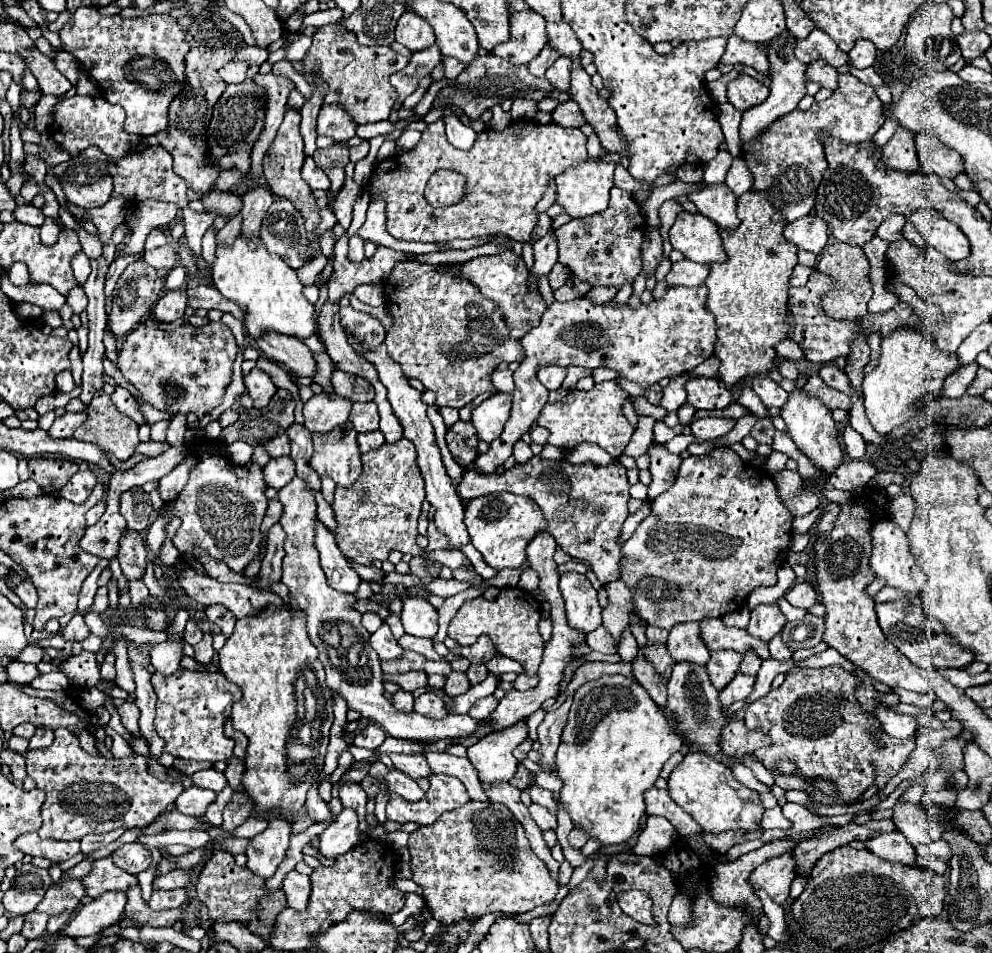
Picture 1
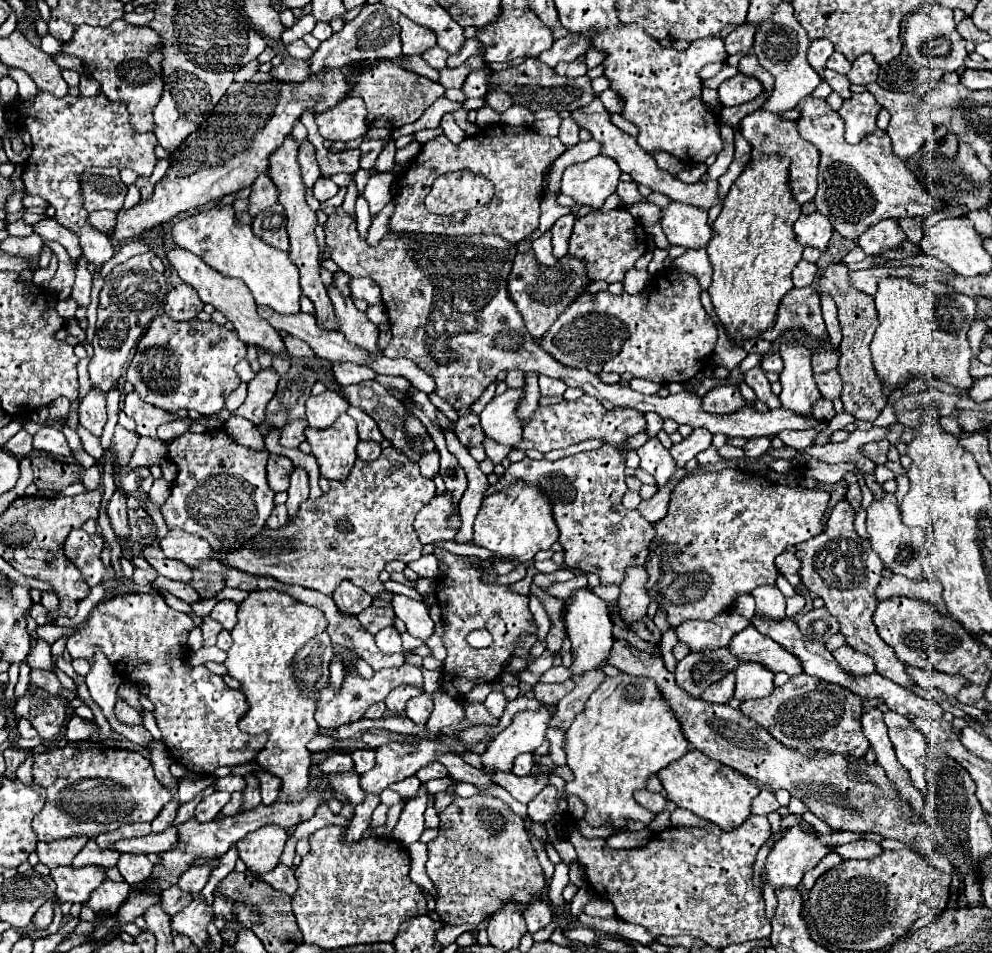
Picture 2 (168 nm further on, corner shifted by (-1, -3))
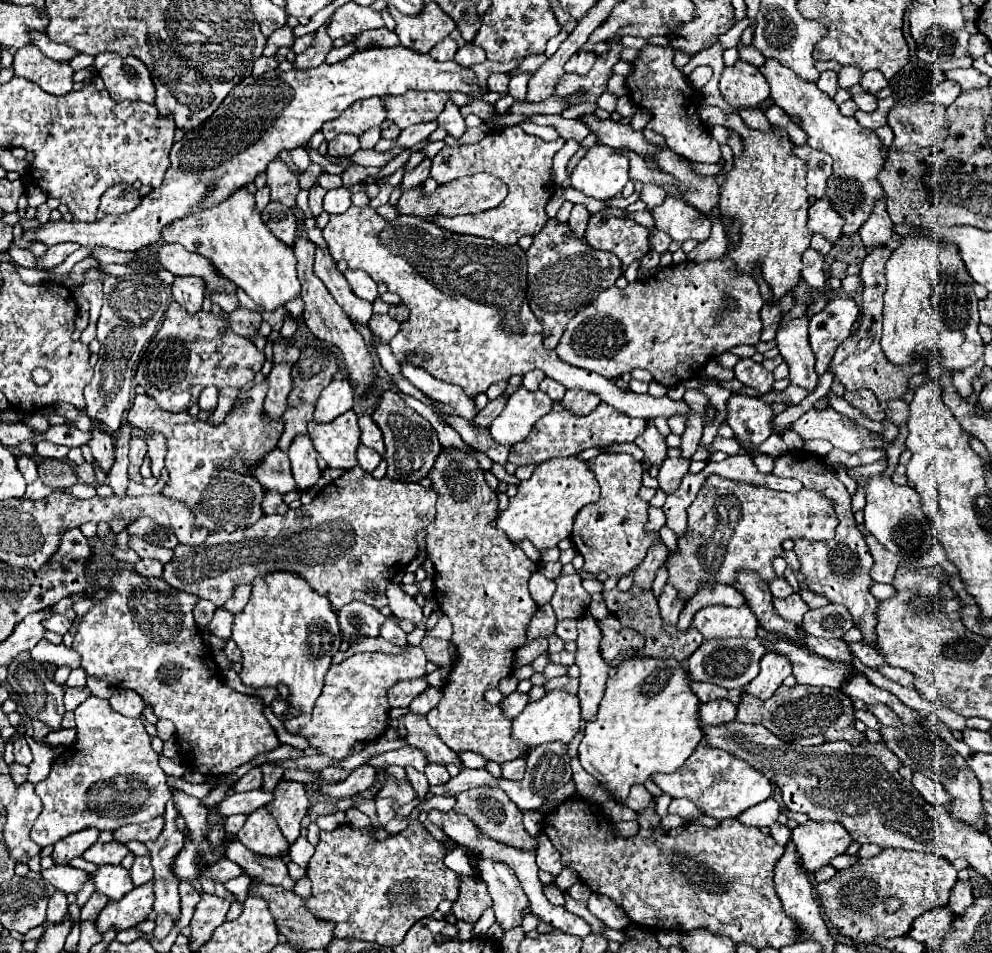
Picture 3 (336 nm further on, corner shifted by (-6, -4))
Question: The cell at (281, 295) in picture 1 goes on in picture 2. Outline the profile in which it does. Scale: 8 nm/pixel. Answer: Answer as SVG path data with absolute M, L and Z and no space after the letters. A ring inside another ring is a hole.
M211 206L209 210L195 212L189 218L183 218L173 224L171 238L179 248L185 248L201 256L211 268L229 278L239 278L247 284L257 304L265 304L279 314L297 314L299 312L299 274L289 254L265 244L259 236L253 234L251 226L237 224L233 206Z

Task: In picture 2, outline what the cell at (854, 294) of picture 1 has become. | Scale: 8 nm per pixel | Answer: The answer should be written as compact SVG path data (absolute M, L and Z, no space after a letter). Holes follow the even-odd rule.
M833 264L825 270L823 278L819 280L819 290L829 292L839 308L839 324L843 330L843 340L839 344L839 372L843 378L843 392L841 392L841 402L849 414L853 414L857 420L875 420L881 410L887 404L887 396L883 392L881 382L875 378L875 368L871 362L871 352L869 344L873 340L873 334L877 330L877 310L873 296L867 296L859 290L855 290L849 284L849 270L845 264Z

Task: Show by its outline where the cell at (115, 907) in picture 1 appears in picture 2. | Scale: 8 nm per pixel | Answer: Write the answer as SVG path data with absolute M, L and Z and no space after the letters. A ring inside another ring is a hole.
M105 880L99 888L95 888L95 892L91 892L89 898L89 908L99 912L99 910L109 910L109 912L117 912L121 902L129 896L131 886L127 882L113 882L113 880Z

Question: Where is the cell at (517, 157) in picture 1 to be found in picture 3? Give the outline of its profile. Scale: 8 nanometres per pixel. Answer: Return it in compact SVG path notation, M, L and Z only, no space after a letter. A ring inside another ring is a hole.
M520 125L514 127L498 127L486 133L486 137L480 143L474 145L454 145L454 147L444 147L434 159L432 159L432 169L436 171L436 183L439 185L454 181L458 177L470 175L470 173L480 173L486 171L490 175L496 175L508 185L508 195L504 203L498 207L476 213L476 215L464 215L464 217L432 217L428 219L430 223L434 221L438 227L444 227L448 231L456 231L462 235L476 235L476 237L488 237L504 245L516 245L522 235L538 235L548 223L546 215L546 203L550 201L554 193L552 185L552 157L556 151L560 151L564 145L564 139L556 141L544 141L536 135L528 135L522 131Z

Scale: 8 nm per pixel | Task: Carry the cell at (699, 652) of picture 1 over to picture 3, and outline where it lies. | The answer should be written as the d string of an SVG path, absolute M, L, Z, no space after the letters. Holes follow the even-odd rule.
M748 605L704 607L694 615L692 627L696 627L704 635L704 639L728 639L728 637L754 639L758 637L758 621Z

